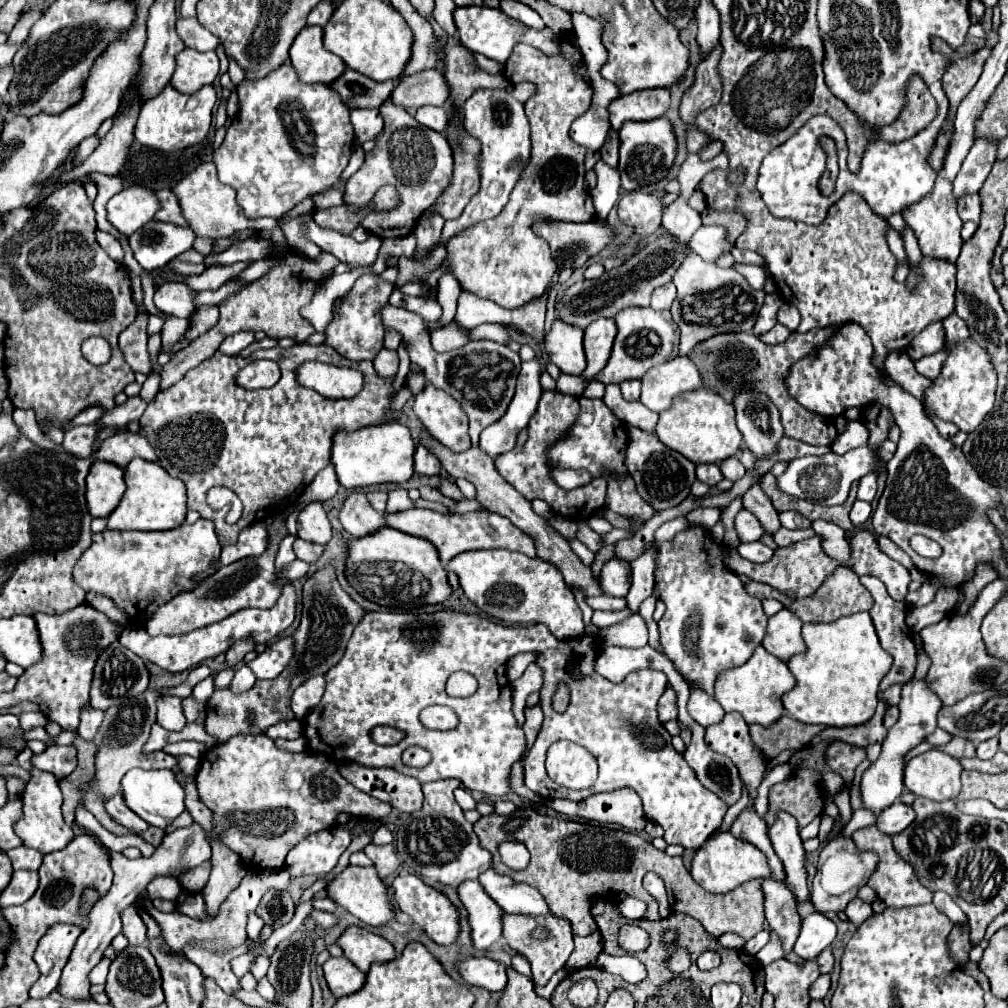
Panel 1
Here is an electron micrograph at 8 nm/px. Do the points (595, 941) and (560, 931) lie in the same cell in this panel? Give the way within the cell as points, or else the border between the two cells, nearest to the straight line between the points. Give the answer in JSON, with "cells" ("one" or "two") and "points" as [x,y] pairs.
{"cells":"two","points":[[567,968],[566,965],[568,959],[570,958],[570,955],[573,953],[574,950],[572,933]]}

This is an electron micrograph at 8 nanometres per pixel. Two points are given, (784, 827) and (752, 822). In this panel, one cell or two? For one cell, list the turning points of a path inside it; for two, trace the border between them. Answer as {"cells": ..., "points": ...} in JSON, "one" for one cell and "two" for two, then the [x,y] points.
{"cells":"two","points":[[769,824],[768,835],[771,839],[773,850],[775,850],[775,854],[783,863],[784,882]]}

